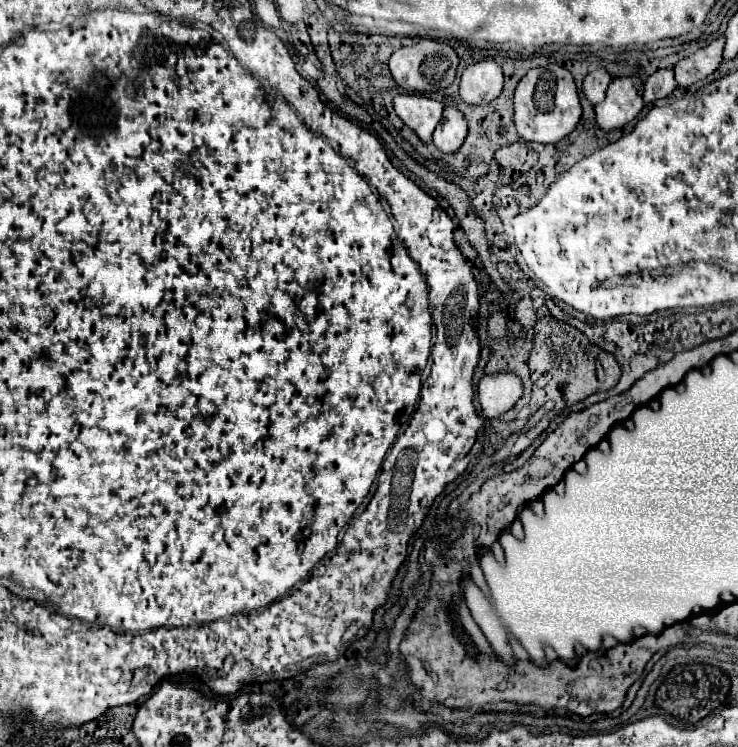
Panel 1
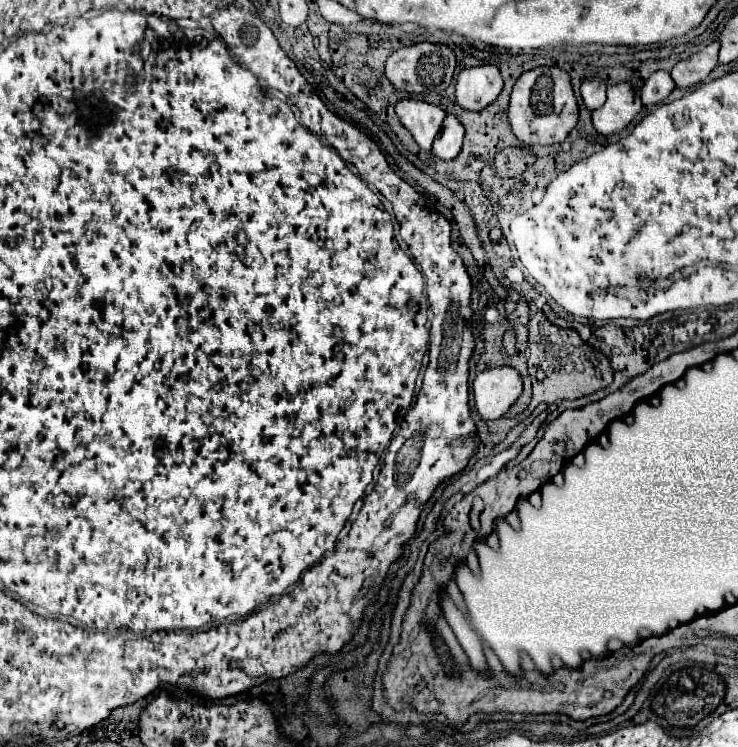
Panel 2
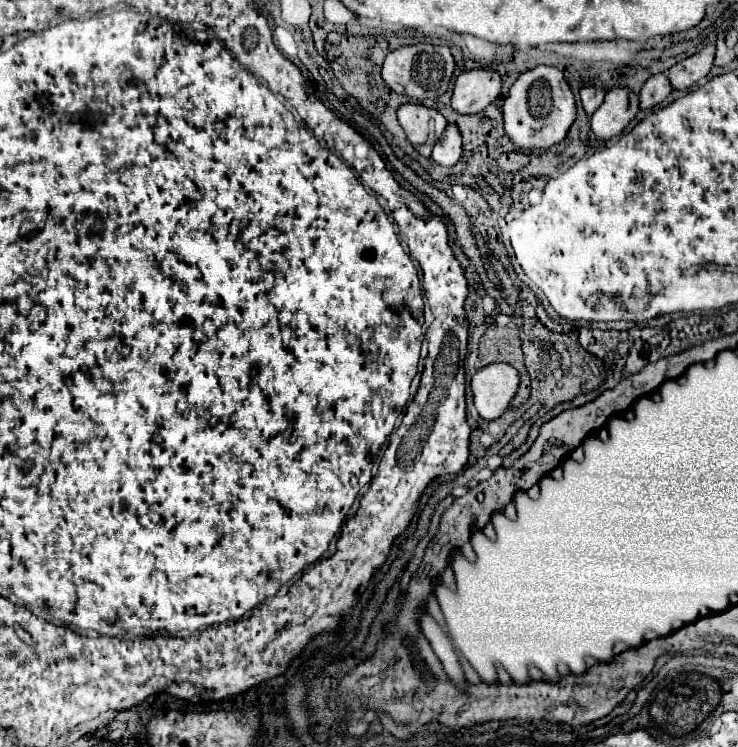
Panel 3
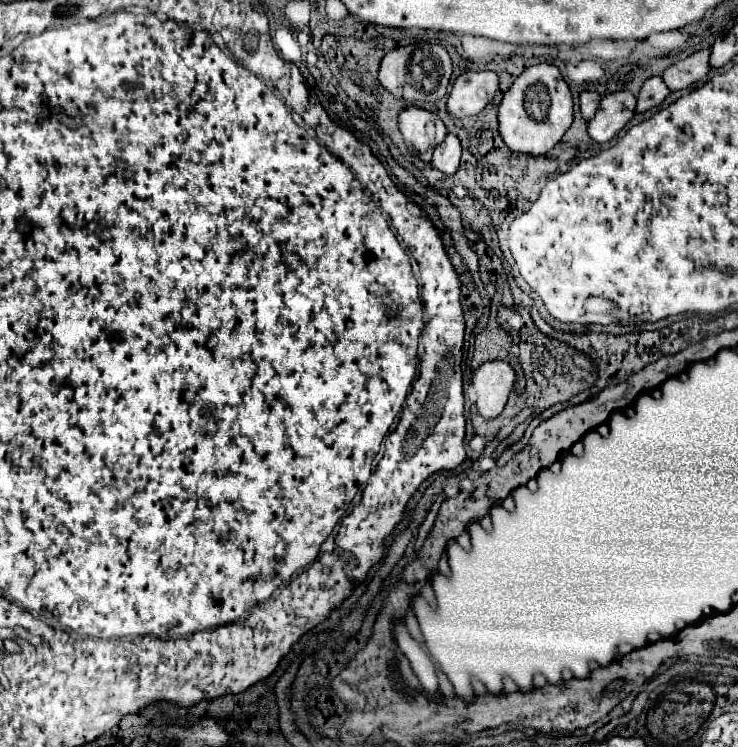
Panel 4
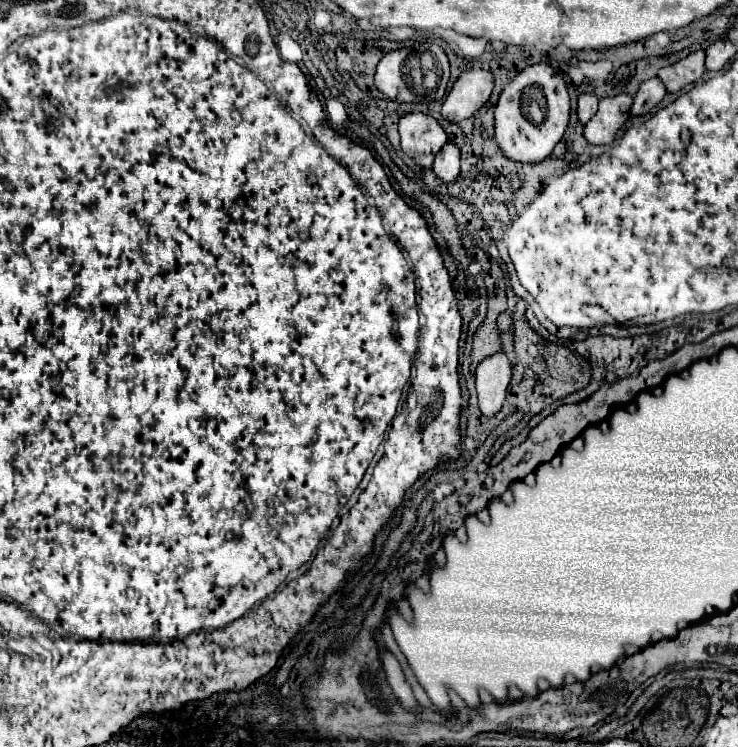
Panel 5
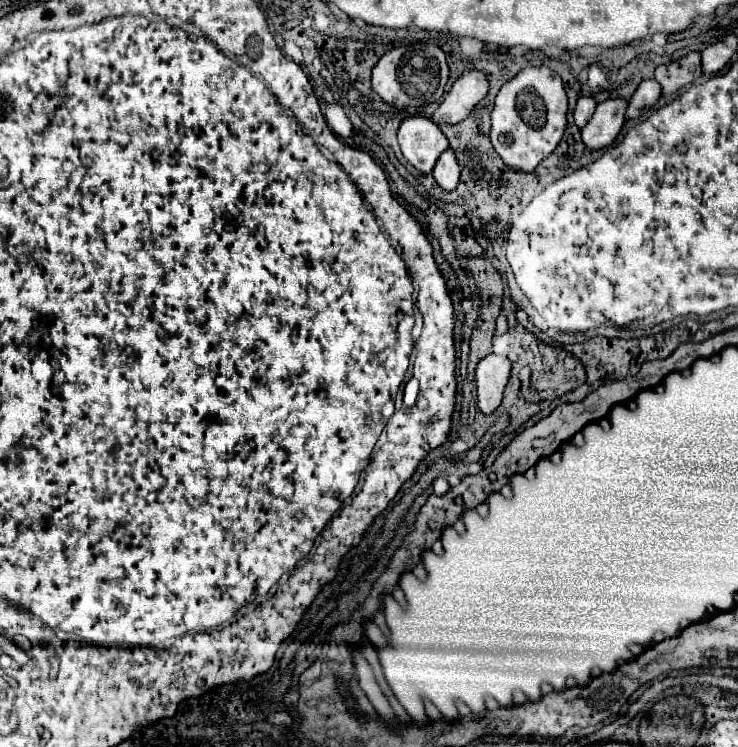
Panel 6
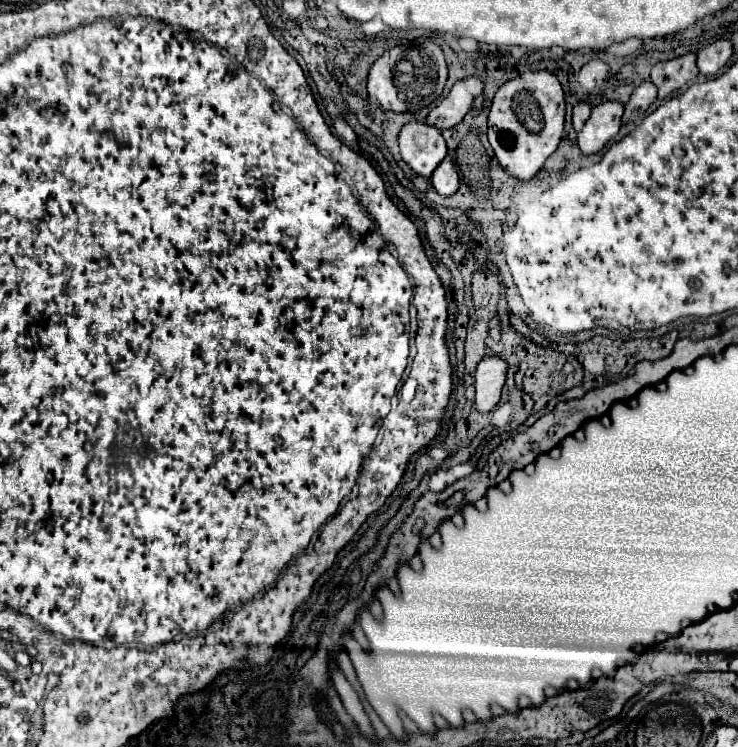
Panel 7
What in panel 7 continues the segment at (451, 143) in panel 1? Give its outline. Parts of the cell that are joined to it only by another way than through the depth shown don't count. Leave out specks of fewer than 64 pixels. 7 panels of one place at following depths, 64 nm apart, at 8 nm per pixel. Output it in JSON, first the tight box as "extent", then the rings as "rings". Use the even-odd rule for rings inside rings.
{"extent":[430,156,458,196],"rings":[[[446,156],[440,166],[434,170],[434,174],[430,176],[430,182],[434,186],[434,190],[440,194],[440,196],[452,196],[456,190],[458,190],[458,172],[454,168],[454,162],[450,160],[450,156]]]}

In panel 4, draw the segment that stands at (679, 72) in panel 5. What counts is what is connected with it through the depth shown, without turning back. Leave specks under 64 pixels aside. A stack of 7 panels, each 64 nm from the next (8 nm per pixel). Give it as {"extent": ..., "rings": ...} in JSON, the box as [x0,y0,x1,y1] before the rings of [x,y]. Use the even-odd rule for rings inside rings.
{"extent":[662,50,710,90],"rings":[[[700,50],[692,56],[688,56],[686,60],[666,68],[662,74],[666,86],[670,90],[682,90],[682,88],[694,84],[696,80],[704,78],[708,74],[708,58],[710,58],[710,50]]]}

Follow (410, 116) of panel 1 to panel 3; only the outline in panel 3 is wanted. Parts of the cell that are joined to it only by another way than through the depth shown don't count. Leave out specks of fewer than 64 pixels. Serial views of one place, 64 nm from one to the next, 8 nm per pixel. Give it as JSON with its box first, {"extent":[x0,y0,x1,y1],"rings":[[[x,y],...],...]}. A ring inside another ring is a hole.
{"extent":[398,104,448,158],"rings":[[[402,104],[398,108],[398,120],[408,142],[426,158],[430,158],[432,146],[440,140],[448,124],[438,110],[422,104]]]}

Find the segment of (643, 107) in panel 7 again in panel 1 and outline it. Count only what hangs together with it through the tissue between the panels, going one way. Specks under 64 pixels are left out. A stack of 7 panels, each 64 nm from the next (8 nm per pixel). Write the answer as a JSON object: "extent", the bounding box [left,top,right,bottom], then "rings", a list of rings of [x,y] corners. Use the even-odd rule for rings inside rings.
{"extent":[642,70,676,104],"rings":[[[658,70],[658,72],[654,72],[654,74],[646,80],[642,98],[644,98],[646,104],[650,104],[650,102],[654,102],[654,100],[666,98],[674,88],[676,88],[674,72],[672,72],[672,70]]]}

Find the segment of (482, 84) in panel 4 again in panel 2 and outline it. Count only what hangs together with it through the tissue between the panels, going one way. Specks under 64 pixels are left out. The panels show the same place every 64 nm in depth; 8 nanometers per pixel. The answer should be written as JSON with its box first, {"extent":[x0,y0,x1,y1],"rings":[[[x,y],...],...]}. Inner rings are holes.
{"extent":[456,66,502,110],"rings":[[[476,66],[460,72],[456,82],[456,104],[464,110],[484,110],[502,90],[502,76],[496,66]]]}

